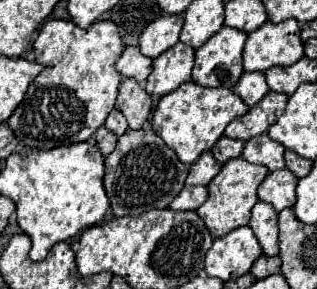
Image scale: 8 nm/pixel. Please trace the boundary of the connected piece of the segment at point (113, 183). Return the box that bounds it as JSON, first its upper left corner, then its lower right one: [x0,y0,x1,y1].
[103,129,187,217]

